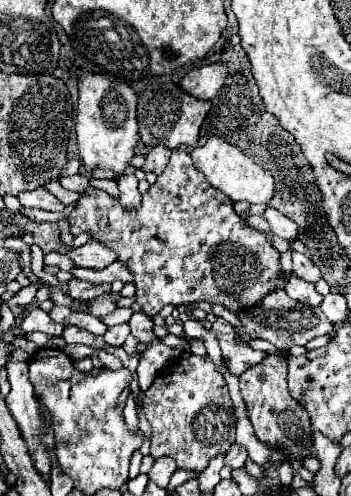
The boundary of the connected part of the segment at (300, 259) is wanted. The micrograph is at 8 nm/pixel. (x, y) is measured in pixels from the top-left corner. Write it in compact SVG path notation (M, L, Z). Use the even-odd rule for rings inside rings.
M292 252L292 262L294 262L294 274L306 282L316 282L320 278L320 270L318 266L314 266L304 254L300 252Z

